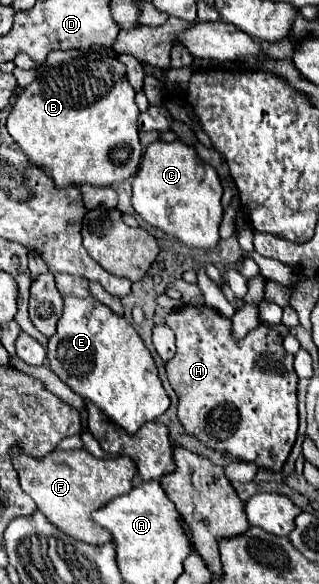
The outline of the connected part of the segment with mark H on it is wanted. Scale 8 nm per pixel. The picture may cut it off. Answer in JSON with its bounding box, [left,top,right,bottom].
[166,305,298,471]

